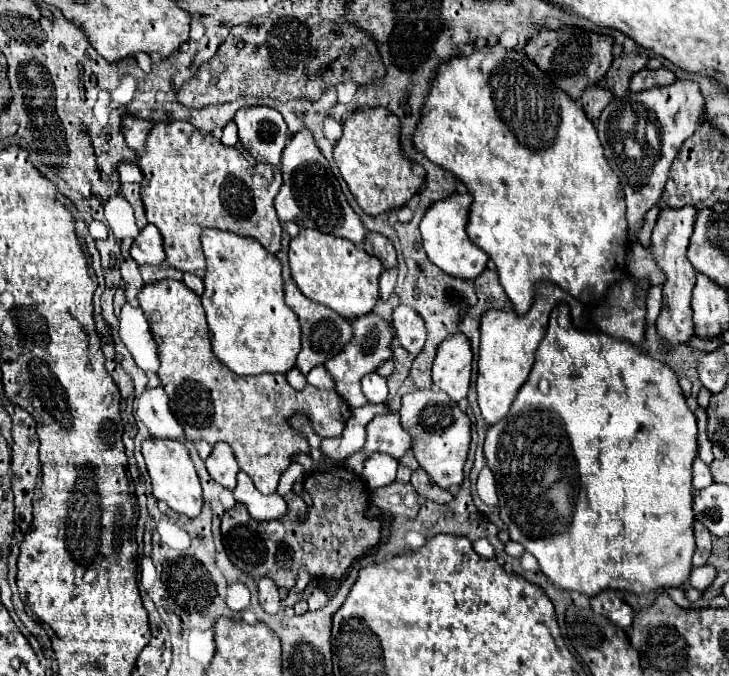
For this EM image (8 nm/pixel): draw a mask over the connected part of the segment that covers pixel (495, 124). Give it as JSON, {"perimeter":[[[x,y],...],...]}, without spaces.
{"perimeter":[[[496,43],[486,49],[476,49],[468,57],[454,57],[448,63],[442,63],[438,69],[434,87],[424,101],[422,119],[420,119],[420,125],[414,135],[414,145],[432,163],[454,173],[466,185],[468,193],[474,197],[466,233],[468,233],[470,241],[476,243],[480,249],[484,249],[490,255],[490,259],[494,261],[496,271],[500,275],[500,285],[504,287],[504,291],[506,291],[508,299],[512,301],[514,311],[518,315],[528,313],[528,309],[532,307],[534,297],[536,297],[536,287],[544,281],[556,283],[562,289],[568,287],[568,293],[572,293],[574,297],[580,293],[580,289],[590,289],[594,293],[594,297],[600,299],[608,293],[608,287],[612,287],[626,275],[626,251],[628,251],[630,241],[628,241],[628,227],[626,227],[626,203],[624,203],[624,191],[620,191],[620,181],[618,181],[616,173],[608,167],[600,139],[596,135],[596,129],[594,129],[592,121],[586,117],[582,105],[578,101],[572,101],[558,87],[554,87],[554,83],[524,55],[524,51],[520,51],[520,53],[508,51]]]}

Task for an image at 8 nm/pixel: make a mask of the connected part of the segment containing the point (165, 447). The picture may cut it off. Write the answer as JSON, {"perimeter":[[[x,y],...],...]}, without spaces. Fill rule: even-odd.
{"perimeter":[[[146,439],[142,441],[142,455],[146,459],[148,475],[152,479],[152,491],[158,501],[164,501],[176,513],[186,517],[196,517],[202,507],[202,487],[194,469],[188,449],[180,441],[170,439]]]}

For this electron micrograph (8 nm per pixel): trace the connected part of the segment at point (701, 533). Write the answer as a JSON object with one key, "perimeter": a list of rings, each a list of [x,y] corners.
{"perimeter":[[[694,523],[694,537],[696,537],[696,553],[694,553],[694,567],[702,567],[706,565],[708,557],[710,557],[710,549],[712,549],[712,533],[700,523]]]}

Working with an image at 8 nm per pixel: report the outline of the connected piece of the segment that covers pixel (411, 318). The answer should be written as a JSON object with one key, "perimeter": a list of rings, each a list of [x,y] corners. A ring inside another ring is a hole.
{"perimeter":[[[398,305],[392,311],[392,327],[396,331],[400,345],[408,353],[418,355],[424,349],[424,343],[426,343],[424,319],[420,319],[420,315],[412,311],[408,305]]]}

